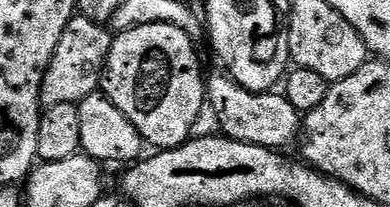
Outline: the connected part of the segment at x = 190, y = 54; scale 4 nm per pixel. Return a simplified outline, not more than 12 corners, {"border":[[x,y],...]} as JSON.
{"border":[[173,23],[114,37],[100,93],[157,150],[207,106],[194,39]]}

